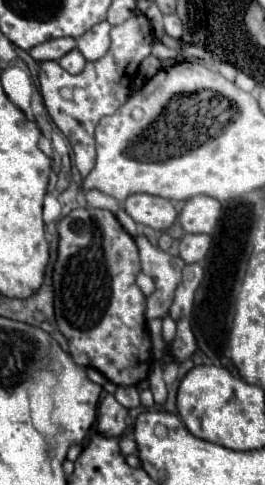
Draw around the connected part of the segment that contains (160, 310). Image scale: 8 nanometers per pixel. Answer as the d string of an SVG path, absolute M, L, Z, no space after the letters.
M144 235L136 237L136 245L140 249L142 271L150 275L156 283L156 291L147 298L146 319L164 319L174 299L174 291L182 281L184 261L150 245L150 241Z

